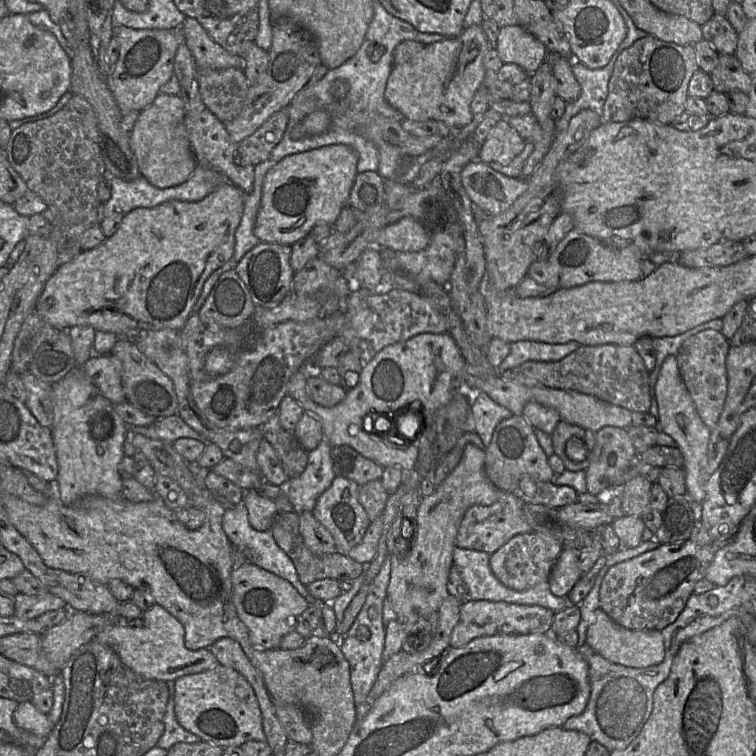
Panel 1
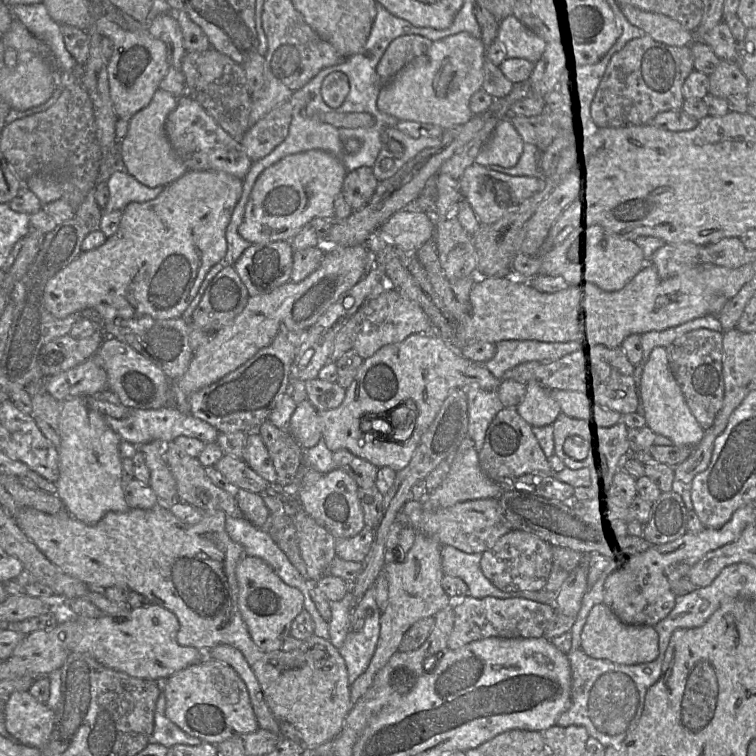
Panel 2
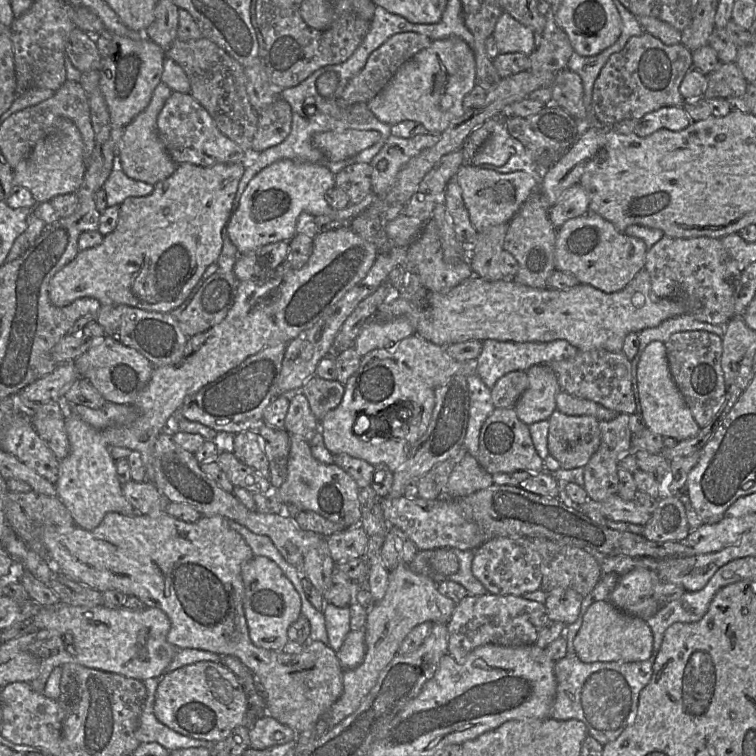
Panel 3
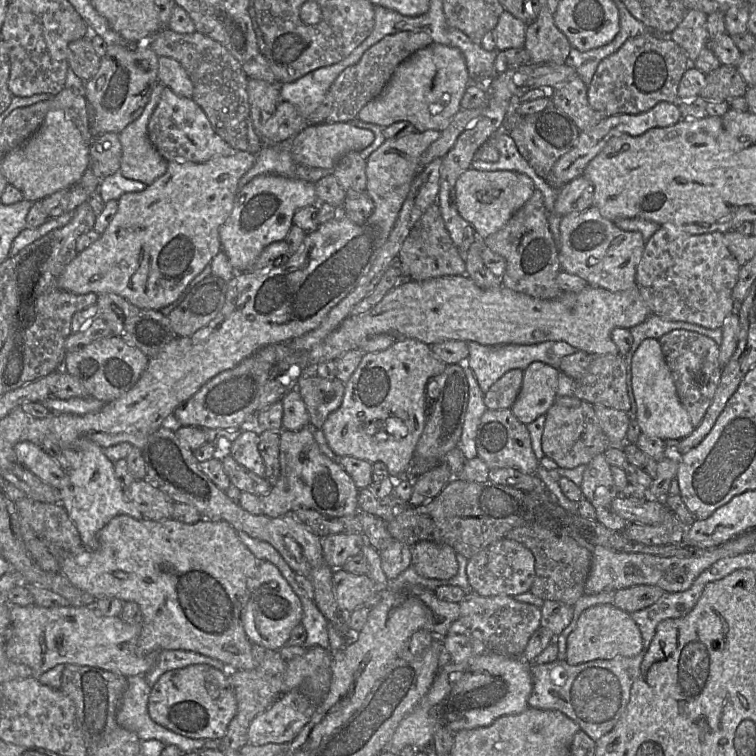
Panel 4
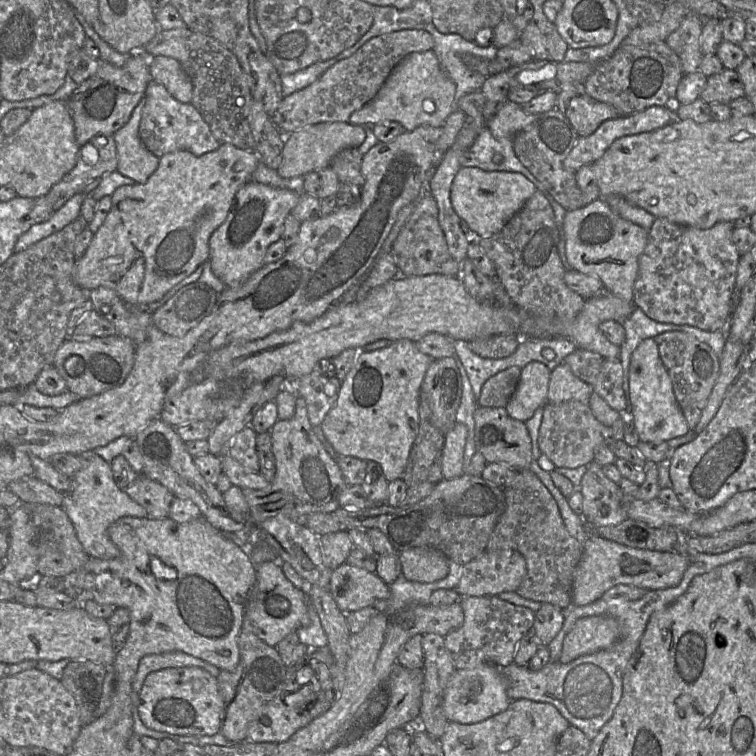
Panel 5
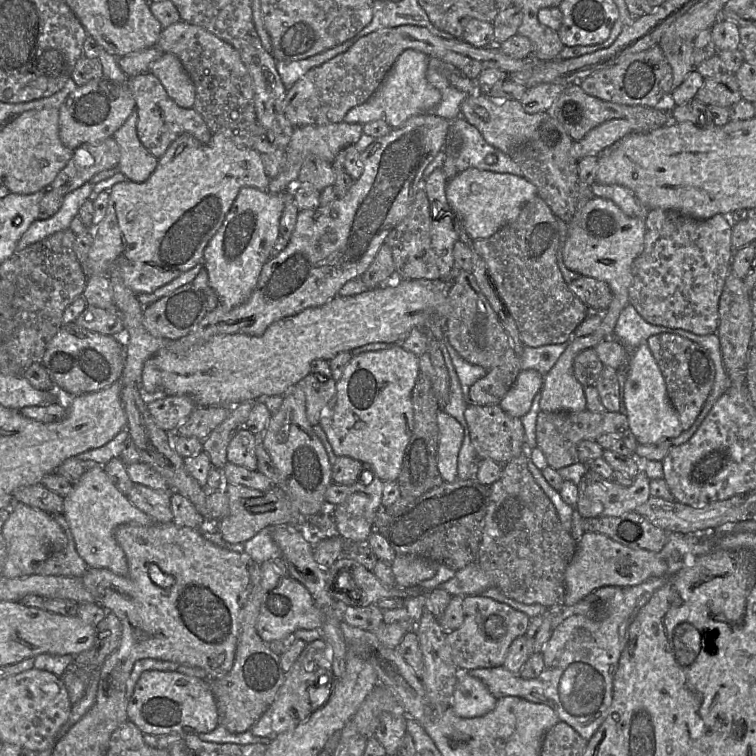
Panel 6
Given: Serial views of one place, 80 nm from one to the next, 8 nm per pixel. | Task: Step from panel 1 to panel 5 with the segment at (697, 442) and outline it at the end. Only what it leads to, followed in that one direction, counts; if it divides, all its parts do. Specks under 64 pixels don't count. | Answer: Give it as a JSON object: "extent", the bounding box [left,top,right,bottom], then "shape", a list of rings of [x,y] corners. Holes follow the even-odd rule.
{"extent":[629,338,690,442],"shape":[[[653,338],[643,340],[632,354],[629,370],[629,390],[633,426],[640,441],[663,442],[685,435],[690,429],[676,400],[671,378],[665,368]]]}

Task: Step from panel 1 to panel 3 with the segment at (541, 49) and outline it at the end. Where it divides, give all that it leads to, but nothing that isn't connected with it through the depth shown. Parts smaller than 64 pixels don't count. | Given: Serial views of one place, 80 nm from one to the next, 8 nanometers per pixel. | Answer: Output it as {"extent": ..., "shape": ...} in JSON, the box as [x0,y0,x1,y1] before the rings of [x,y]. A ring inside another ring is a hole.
{"extent":[492,11,535,56],"shape":[[[503,11],[492,34],[500,54],[521,52],[529,56],[535,45],[534,32]]]}

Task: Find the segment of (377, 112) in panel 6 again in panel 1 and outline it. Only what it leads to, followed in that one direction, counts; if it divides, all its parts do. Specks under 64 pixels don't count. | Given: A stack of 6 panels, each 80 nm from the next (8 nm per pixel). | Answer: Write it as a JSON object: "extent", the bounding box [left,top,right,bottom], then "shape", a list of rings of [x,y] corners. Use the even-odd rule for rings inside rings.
{"extent":[385,25,489,129],"shape":[[[481,25],[469,26],[457,37],[426,45],[393,67],[385,88],[385,99],[406,119],[439,120],[451,129],[459,129],[472,121],[470,103],[483,83],[486,71],[483,58],[489,49]]]}

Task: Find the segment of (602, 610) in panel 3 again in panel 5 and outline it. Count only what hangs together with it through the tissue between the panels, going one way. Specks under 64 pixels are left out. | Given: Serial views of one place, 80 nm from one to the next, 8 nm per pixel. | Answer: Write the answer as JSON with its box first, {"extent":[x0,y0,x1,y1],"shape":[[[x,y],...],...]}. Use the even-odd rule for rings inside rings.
{"extent":[559,617,620,664],"shape":[[[614,617],[580,618],[564,638],[559,661],[567,664],[580,656],[608,649],[619,639],[620,626]]]}

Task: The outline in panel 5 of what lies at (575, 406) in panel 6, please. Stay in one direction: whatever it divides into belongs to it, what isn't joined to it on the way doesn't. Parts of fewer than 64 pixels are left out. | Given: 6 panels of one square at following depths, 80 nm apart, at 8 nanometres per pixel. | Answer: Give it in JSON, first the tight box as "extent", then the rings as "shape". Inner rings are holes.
{"extent":[548,363,592,404],"shape":[[[560,363],[552,370],[548,388],[549,404],[558,404],[571,400],[589,404],[592,393],[592,385],[575,376],[568,364]]]}

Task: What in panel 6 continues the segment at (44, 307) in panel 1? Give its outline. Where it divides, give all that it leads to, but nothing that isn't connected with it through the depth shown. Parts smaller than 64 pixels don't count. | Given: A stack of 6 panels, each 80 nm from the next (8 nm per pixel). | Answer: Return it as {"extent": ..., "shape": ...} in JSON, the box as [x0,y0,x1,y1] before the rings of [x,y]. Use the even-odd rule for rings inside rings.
{"extent":[81,133,270,294],"shape":[[[183,133],[171,143],[165,153],[158,159],[156,168],[146,181],[136,183],[125,180],[114,184],[110,188],[108,191],[109,201],[105,217],[94,232],[94,241],[88,253],[88,257],[85,262],[81,264],[82,270],[87,278],[95,275],[105,276],[109,279],[119,278],[124,285],[135,294],[151,293],[202,262],[205,247],[222,225],[225,216],[229,212],[233,201],[242,187],[250,186],[266,190],[269,181],[270,179],[265,174],[260,155],[252,148],[238,146],[229,138],[219,133],[212,134],[211,140],[207,144],[201,144],[192,135]]]}

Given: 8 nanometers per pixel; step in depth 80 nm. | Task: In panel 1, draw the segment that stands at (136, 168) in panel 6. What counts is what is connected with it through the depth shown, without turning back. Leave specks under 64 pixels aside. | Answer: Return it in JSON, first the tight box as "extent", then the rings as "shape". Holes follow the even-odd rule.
{"extent":[129,93,197,188],"shape":[[[158,93],[150,106],[139,112],[129,133],[141,176],[158,188],[169,188],[186,182],[194,172],[197,162],[184,124],[185,104],[180,95]]]}

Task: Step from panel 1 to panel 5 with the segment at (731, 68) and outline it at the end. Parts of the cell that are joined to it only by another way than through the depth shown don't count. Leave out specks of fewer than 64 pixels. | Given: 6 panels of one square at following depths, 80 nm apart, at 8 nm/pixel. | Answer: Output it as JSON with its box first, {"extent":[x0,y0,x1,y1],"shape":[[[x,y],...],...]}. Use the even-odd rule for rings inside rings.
{"extent":[700,68,745,104],"shape":[[[726,68],[707,77],[706,85],[700,94],[700,98],[708,104],[729,104],[743,96],[745,90],[737,71]]]}

